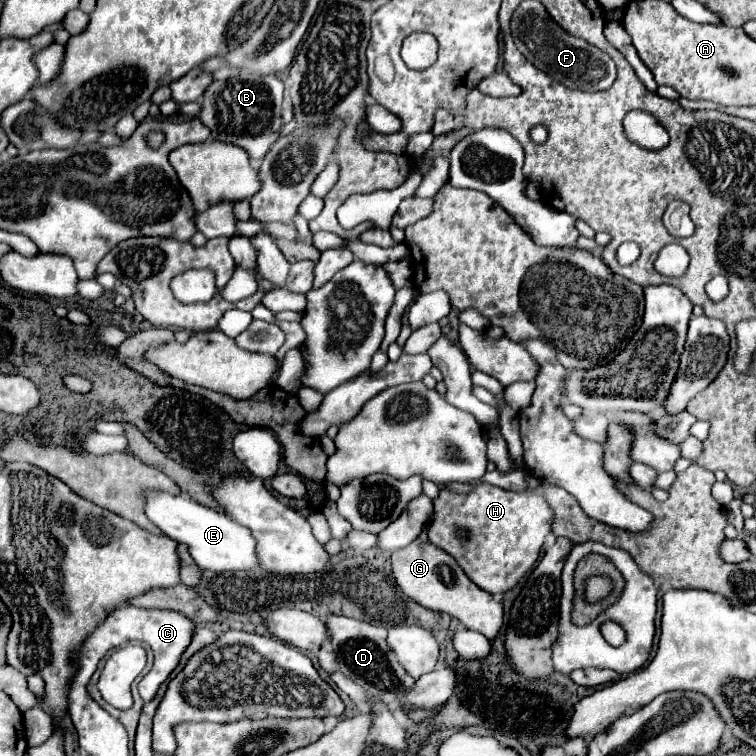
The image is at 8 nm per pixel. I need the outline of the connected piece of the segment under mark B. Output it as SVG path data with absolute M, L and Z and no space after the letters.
M238 74L224 82L212 82L204 94L200 120L210 128L212 138L232 142L248 150L252 160L262 160L282 130L282 90L284 84L276 76Z

